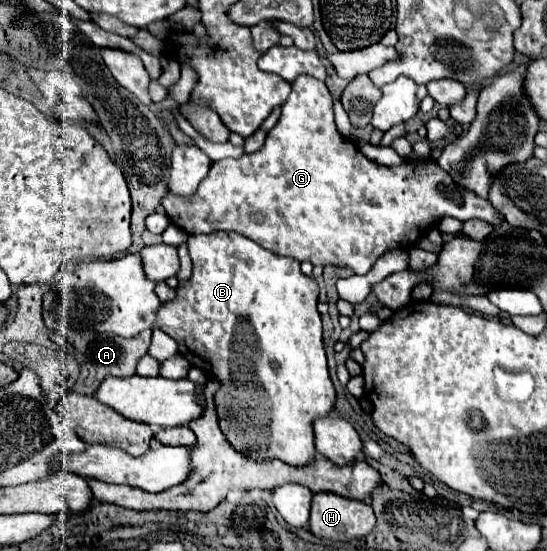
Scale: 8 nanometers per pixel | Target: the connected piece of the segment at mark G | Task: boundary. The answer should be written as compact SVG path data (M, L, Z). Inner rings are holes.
M299 76L291 88L293 90L283 104L281 118L269 130L261 150L243 154L237 160L225 158L213 162L207 178L191 196L167 194L163 198L161 206L173 224L189 234L233 230L255 240L271 252L293 256L299 262L309 260L315 266L333 264L339 268L349 268L355 274L367 274L385 254L385 250L407 250L415 246L433 226L437 226L447 216L459 222L477 218L495 228L505 222L505 218L489 200L479 198L475 192L461 184L455 184L453 178L435 160L411 160L399 166L381 166L367 160L355 142L337 132L331 94L325 82L311 76Z

